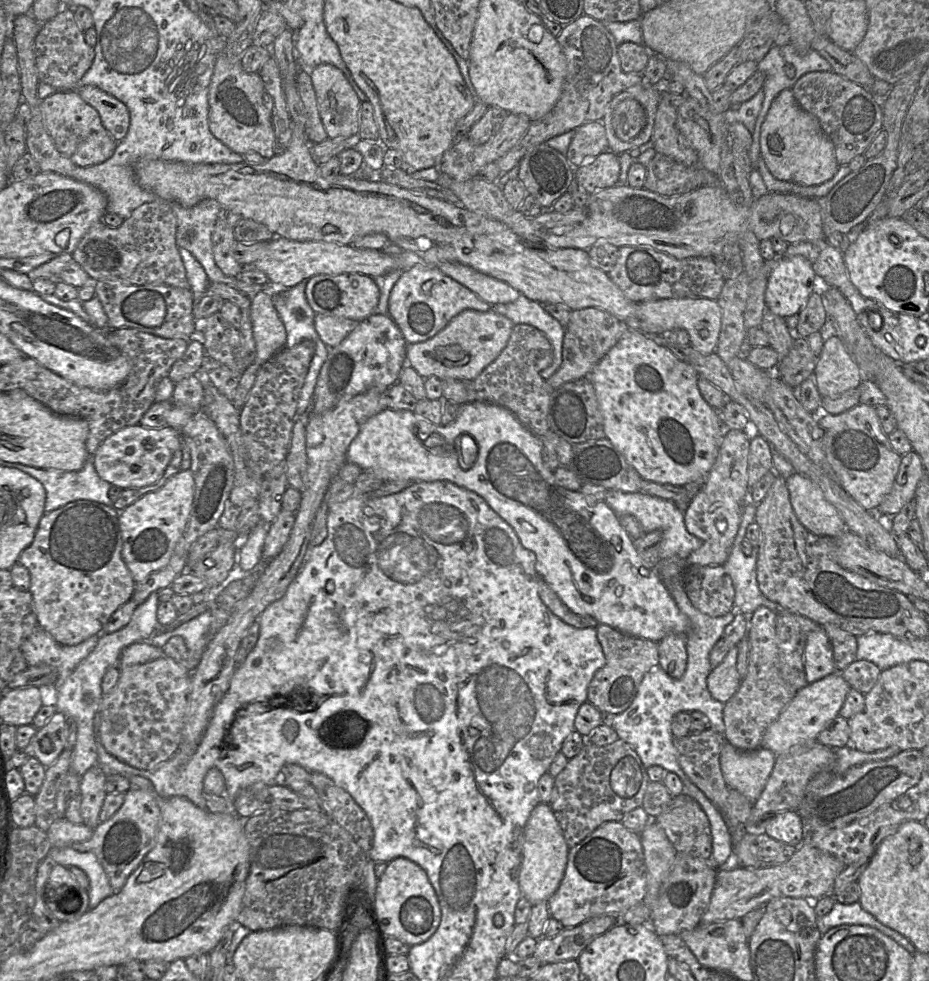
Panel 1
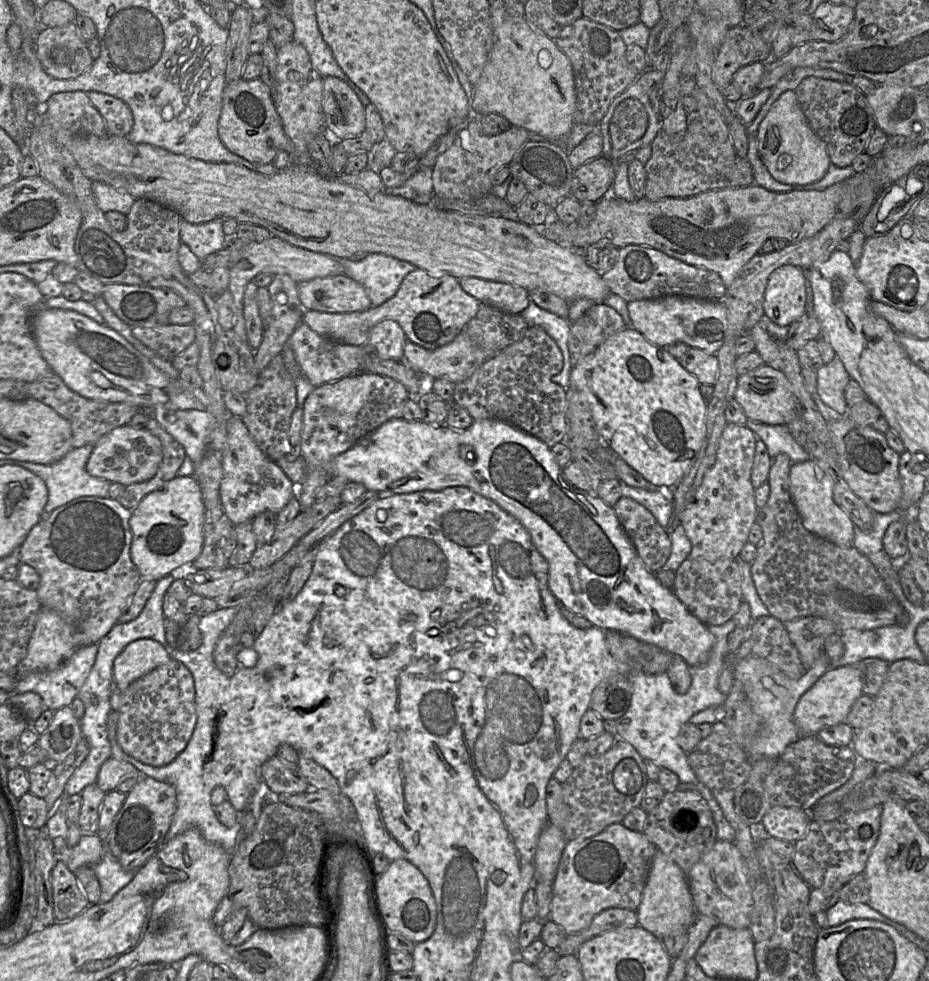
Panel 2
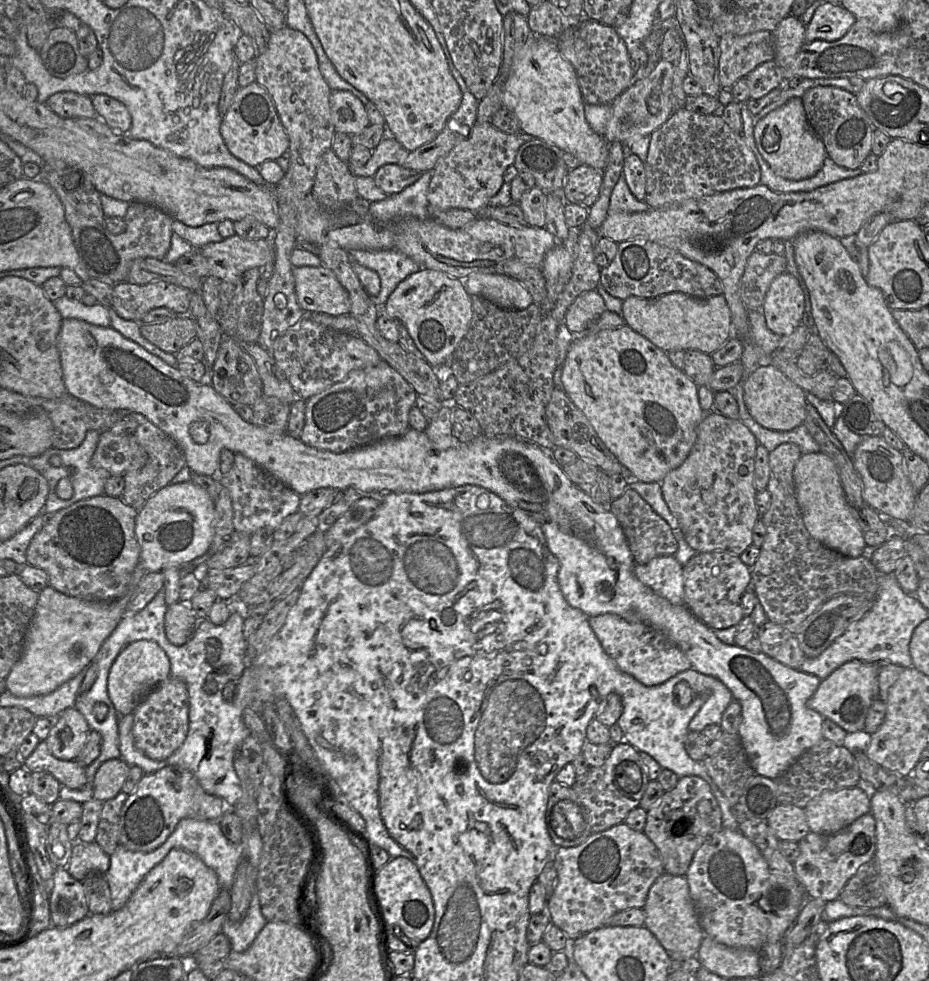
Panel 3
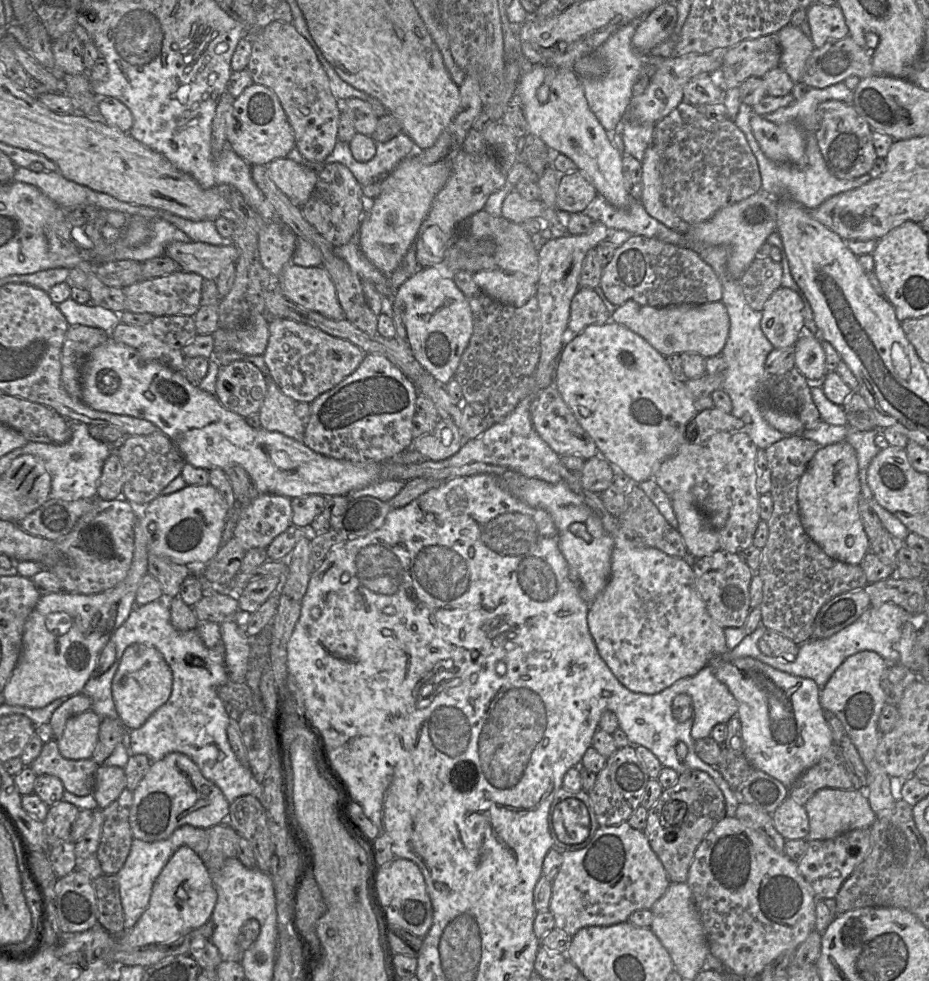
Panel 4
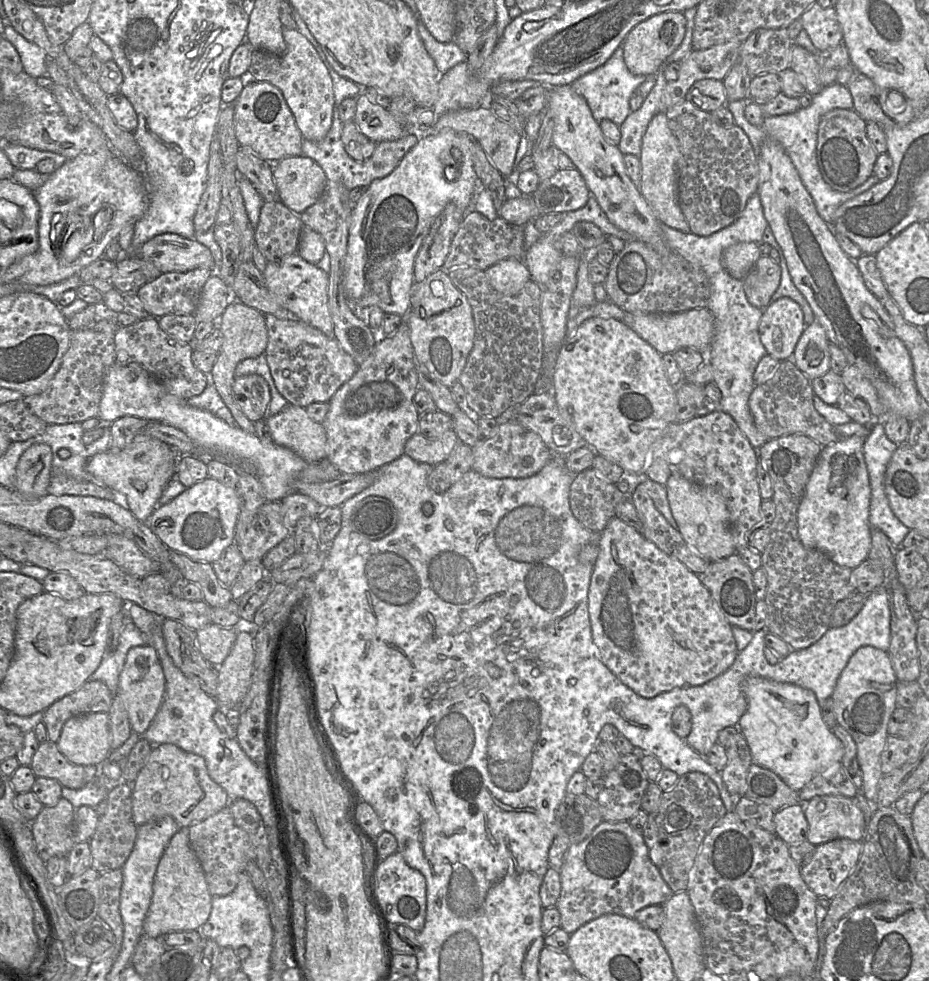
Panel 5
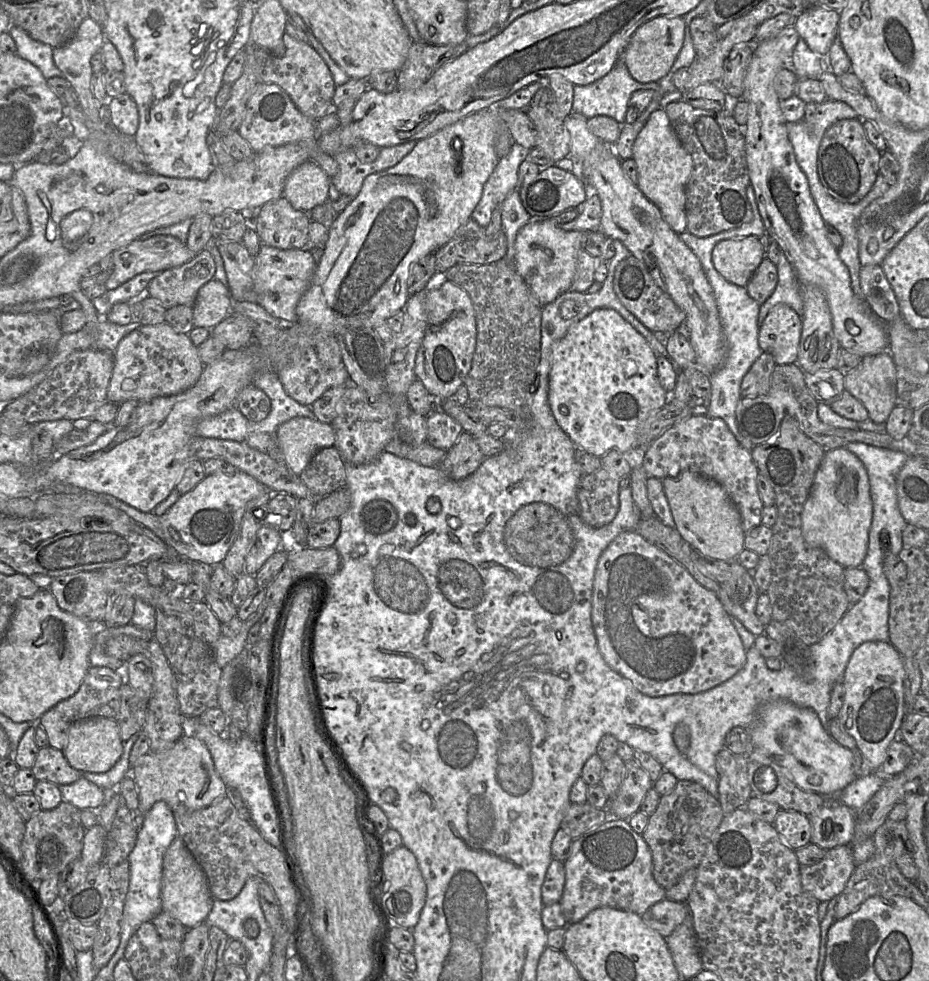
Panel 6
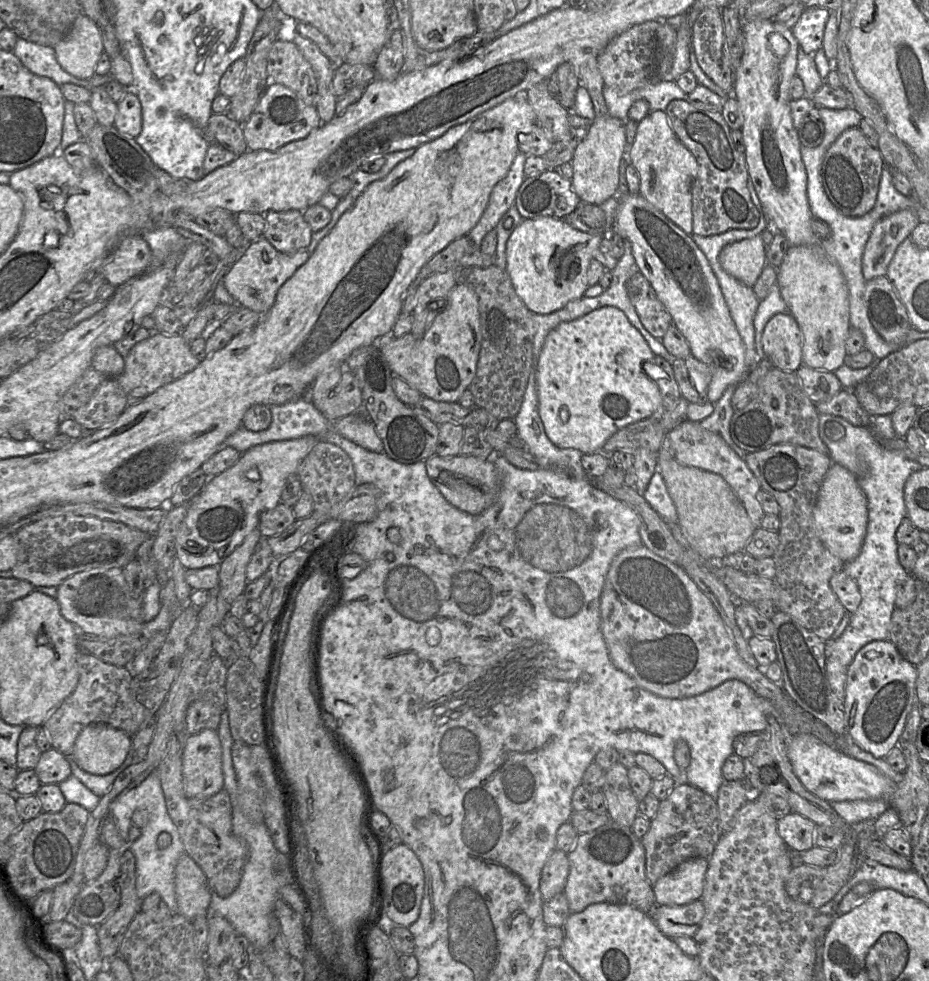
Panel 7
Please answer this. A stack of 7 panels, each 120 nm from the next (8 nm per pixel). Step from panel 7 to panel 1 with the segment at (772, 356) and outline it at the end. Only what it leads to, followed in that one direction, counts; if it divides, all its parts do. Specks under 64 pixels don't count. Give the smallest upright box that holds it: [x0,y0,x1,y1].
[765,255,821,318]

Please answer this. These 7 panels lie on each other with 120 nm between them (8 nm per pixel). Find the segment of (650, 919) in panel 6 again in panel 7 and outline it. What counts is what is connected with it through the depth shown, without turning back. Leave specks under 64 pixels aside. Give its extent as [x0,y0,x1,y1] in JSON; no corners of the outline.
[649,900,705,936]

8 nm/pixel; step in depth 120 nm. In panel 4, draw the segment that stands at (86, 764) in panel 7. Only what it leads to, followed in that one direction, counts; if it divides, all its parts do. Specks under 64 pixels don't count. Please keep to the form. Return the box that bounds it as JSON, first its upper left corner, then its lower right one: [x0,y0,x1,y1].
[57,710,102,760]

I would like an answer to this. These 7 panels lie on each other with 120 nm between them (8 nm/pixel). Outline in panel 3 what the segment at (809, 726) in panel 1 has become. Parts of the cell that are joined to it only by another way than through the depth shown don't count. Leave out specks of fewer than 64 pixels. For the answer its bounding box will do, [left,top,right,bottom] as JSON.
[807,659,877,733]

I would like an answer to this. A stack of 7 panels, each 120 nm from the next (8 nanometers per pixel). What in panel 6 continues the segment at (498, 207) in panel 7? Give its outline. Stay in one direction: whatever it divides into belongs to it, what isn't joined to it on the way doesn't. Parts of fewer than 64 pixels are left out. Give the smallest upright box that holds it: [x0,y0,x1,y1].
[472,143,530,228]

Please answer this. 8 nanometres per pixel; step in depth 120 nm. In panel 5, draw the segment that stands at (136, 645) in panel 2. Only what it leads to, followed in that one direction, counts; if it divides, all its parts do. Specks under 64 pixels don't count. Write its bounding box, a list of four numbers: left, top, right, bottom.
[117,645,165,735]

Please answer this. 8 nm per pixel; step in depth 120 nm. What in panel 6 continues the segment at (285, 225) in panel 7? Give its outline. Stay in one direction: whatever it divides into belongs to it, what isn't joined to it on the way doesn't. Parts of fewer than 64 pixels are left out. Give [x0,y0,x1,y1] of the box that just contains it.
[254,196,311,249]

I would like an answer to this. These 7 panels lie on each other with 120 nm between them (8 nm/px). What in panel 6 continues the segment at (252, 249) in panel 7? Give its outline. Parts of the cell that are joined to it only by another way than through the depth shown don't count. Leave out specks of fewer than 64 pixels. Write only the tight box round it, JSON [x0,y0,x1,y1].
[252,244,316,323]

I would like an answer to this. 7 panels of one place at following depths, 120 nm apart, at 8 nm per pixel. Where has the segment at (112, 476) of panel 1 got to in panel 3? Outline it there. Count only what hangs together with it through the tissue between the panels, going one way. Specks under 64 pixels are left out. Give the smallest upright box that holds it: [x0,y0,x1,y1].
[91,430,147,475]

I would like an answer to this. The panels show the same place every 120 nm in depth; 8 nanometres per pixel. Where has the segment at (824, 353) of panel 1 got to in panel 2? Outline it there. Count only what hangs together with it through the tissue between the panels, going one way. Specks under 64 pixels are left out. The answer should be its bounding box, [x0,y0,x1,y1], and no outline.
[817,355,850,415]

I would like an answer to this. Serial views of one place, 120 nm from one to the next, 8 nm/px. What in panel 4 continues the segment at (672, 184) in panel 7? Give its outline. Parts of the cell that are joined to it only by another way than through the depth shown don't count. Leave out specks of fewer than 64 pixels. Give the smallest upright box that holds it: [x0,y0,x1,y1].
[640,144,691,233]

